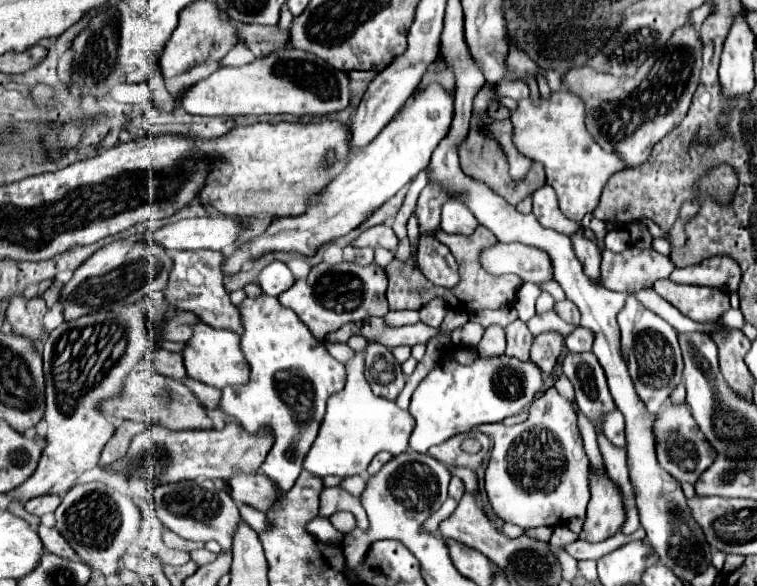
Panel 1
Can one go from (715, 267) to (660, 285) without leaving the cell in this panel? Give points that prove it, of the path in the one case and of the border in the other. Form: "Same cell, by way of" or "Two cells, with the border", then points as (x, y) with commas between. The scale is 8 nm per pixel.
Two cells, with the border (669, 278), (669, 280), (672, 280), (677, 284), (690, 284), (699, 286), (710, 286), (713, 288), (722, 288), (726, 291), (729, 291), (730, 293)

